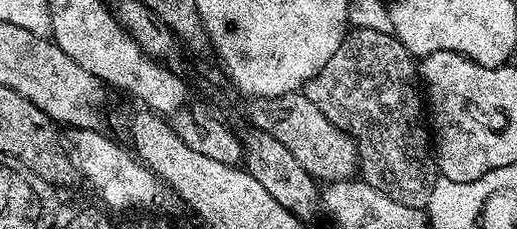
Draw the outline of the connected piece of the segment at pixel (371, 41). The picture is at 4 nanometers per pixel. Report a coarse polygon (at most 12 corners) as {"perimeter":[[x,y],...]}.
{"perimeter":[[349,30],[306,94],[356,142],[365,182],[427,208],[438,175],[400,175],[422,114],[395,35]]}

